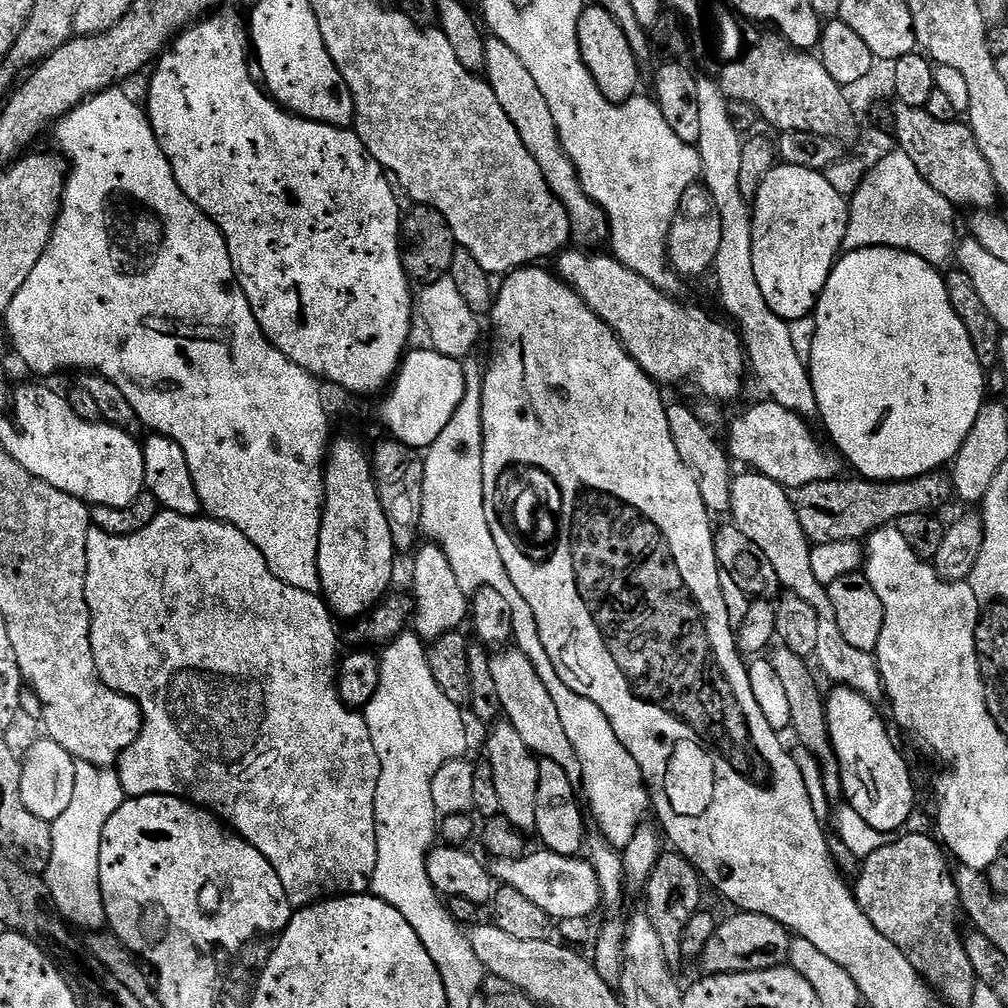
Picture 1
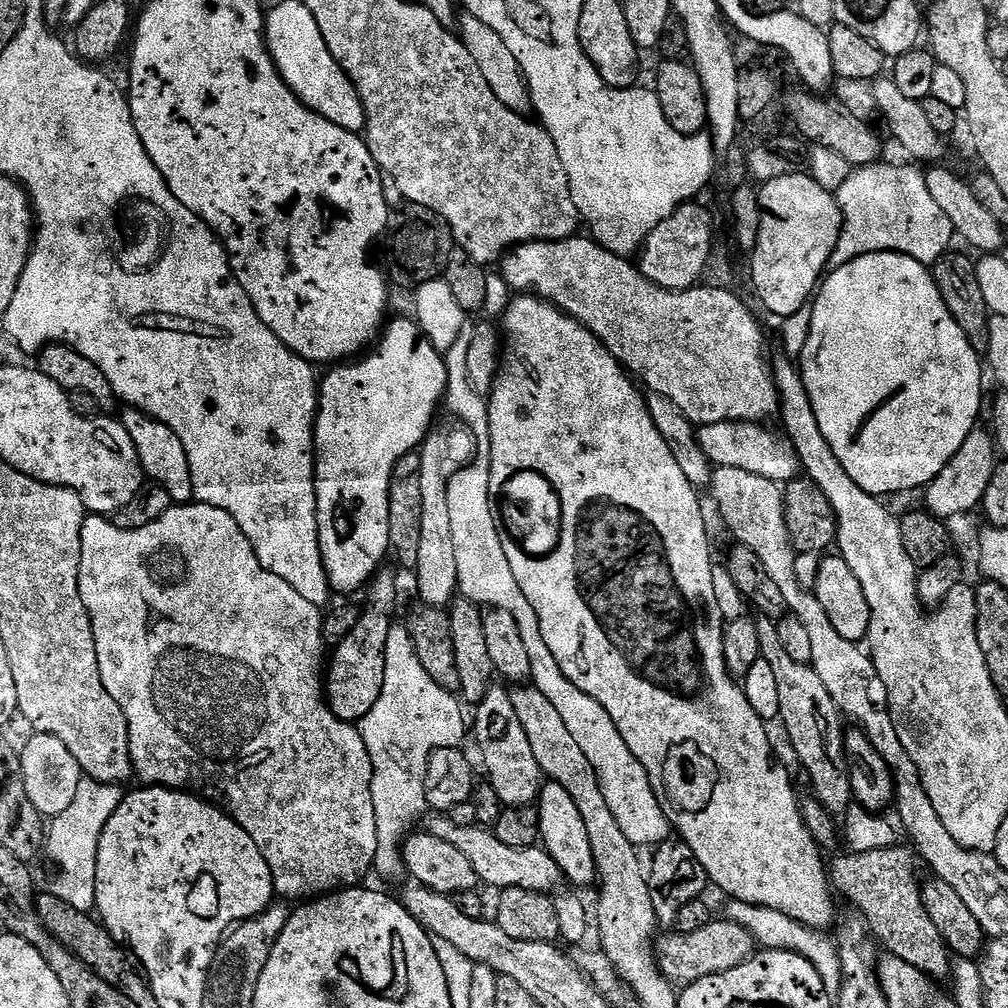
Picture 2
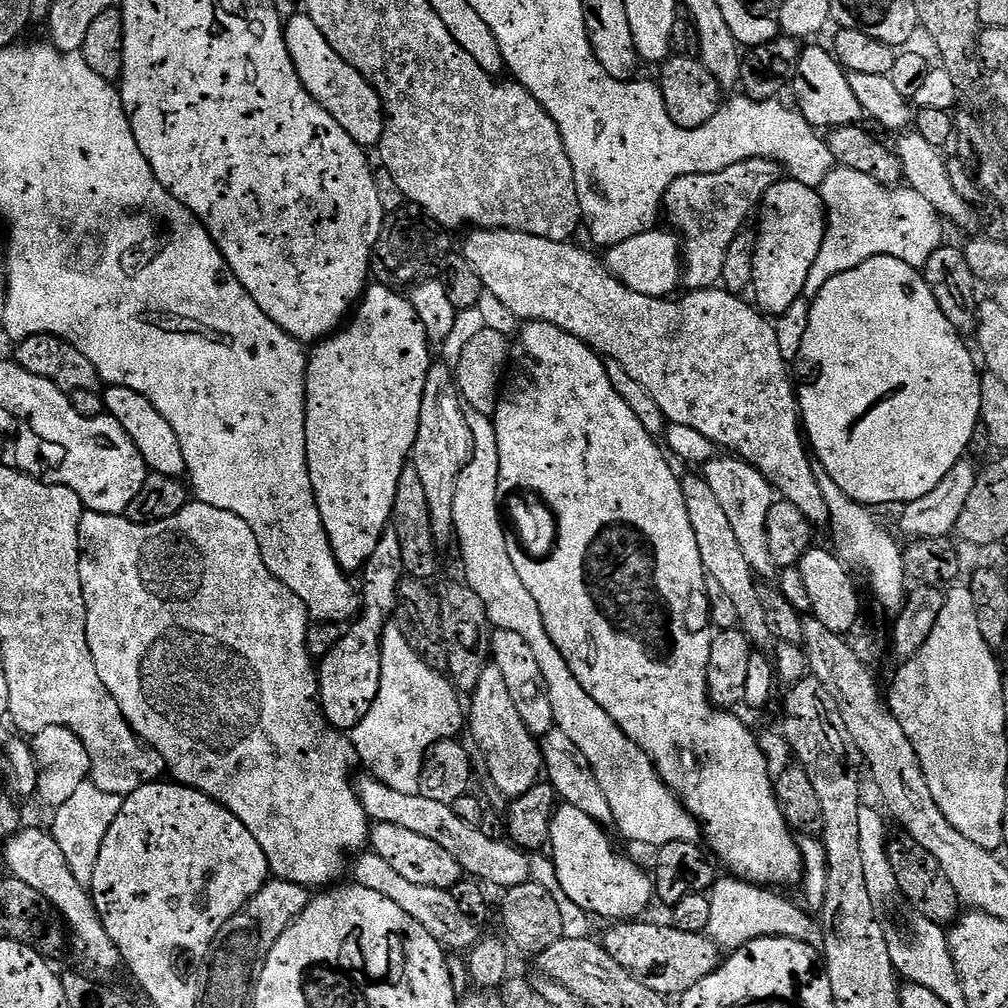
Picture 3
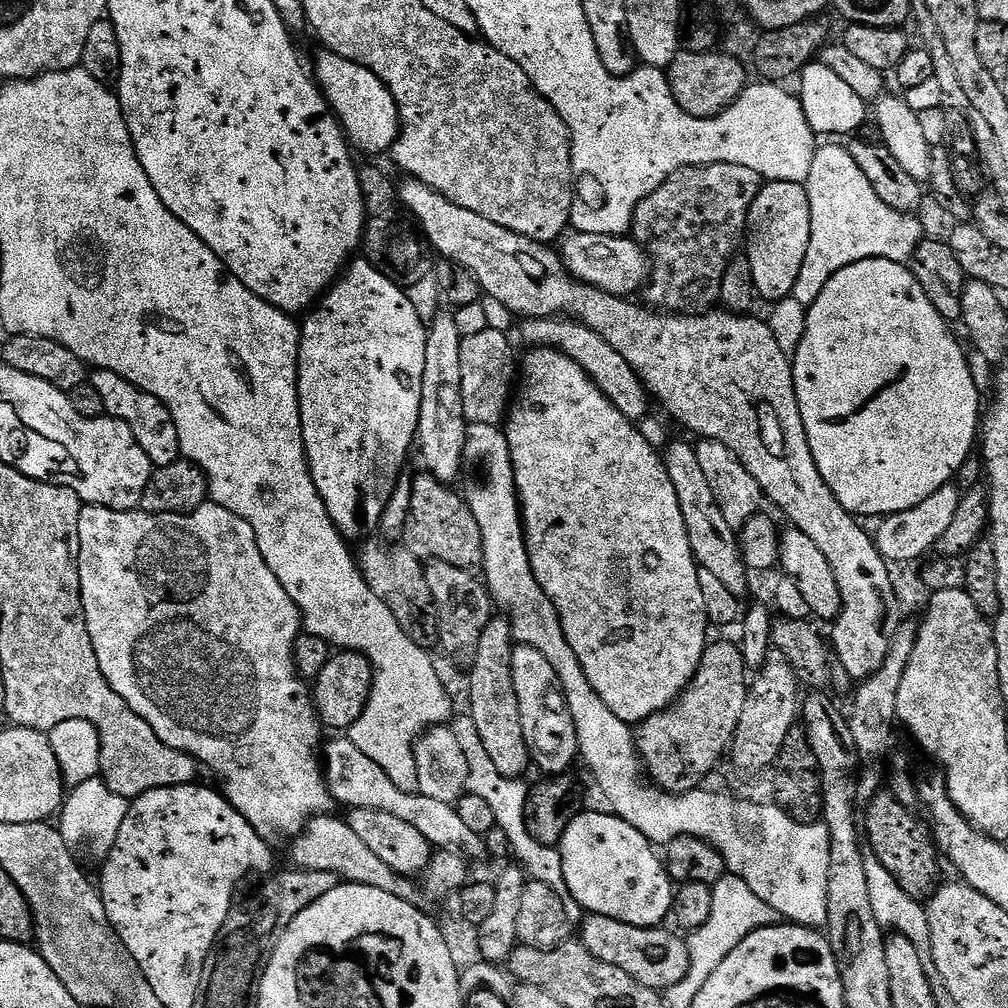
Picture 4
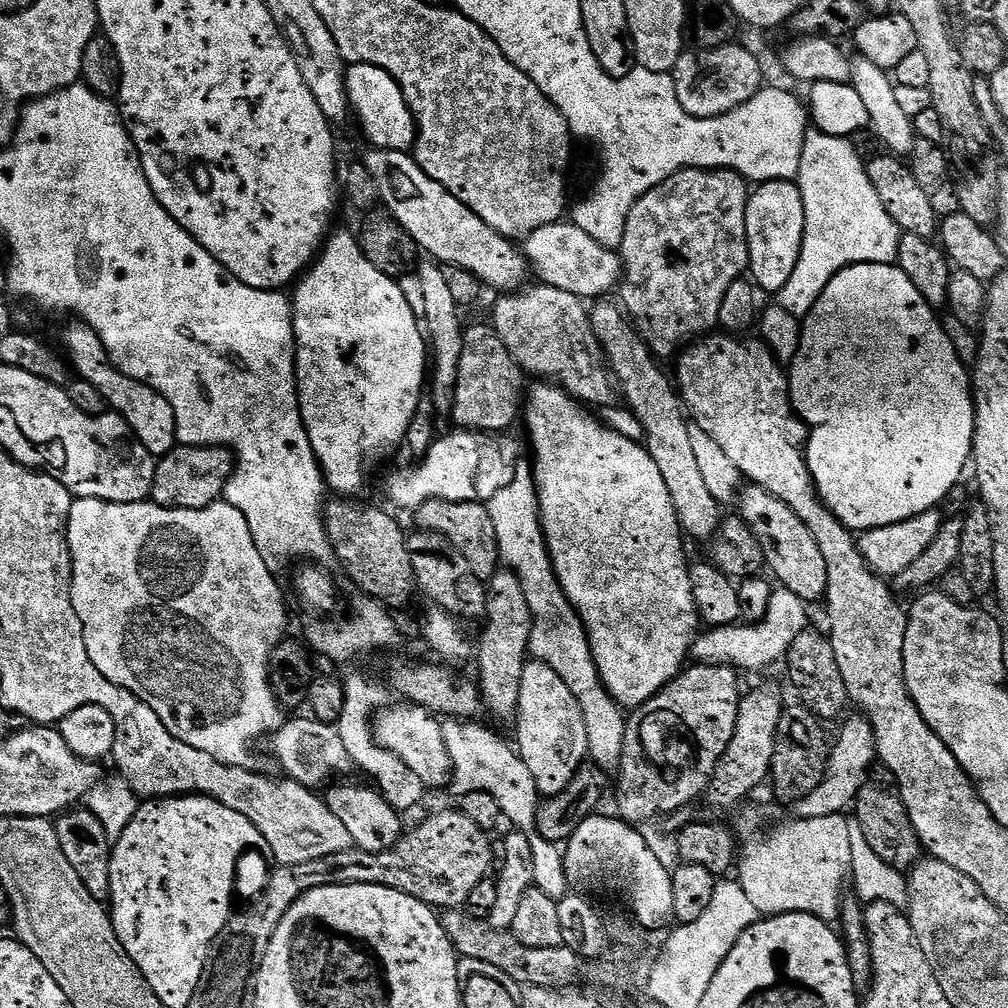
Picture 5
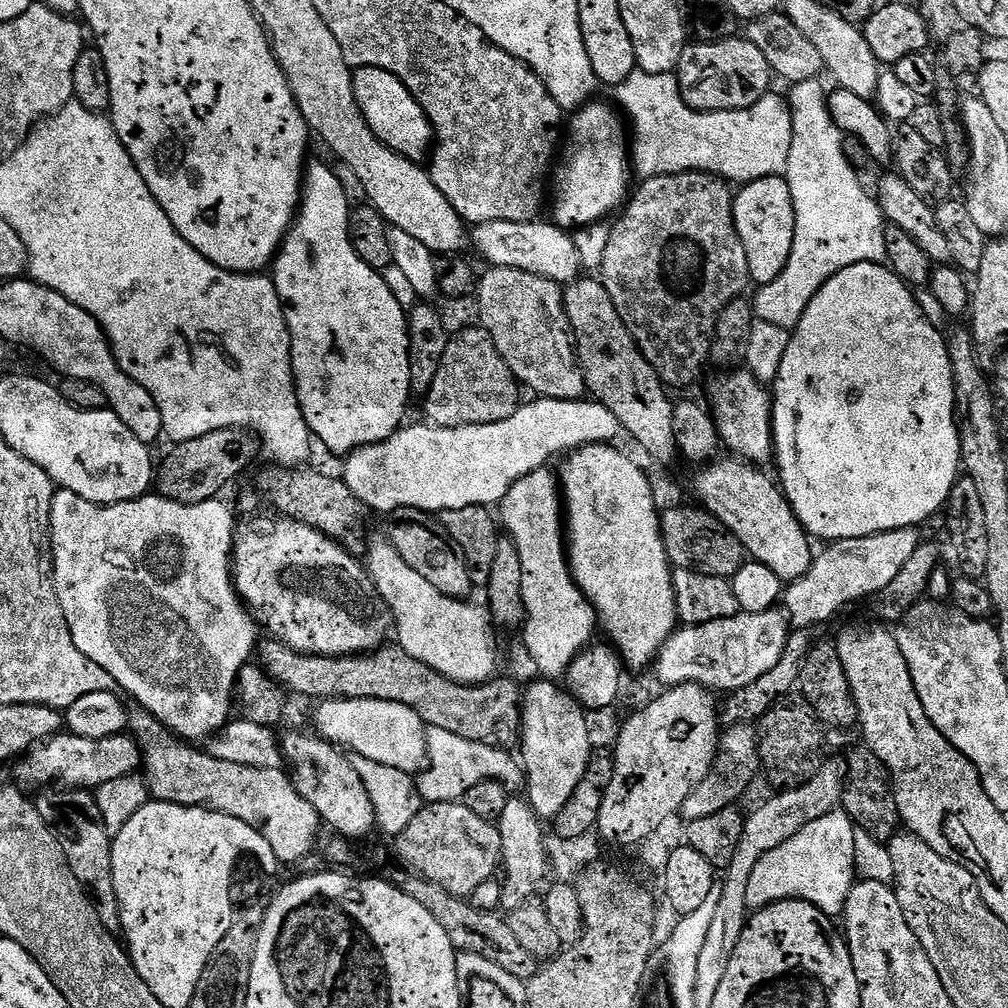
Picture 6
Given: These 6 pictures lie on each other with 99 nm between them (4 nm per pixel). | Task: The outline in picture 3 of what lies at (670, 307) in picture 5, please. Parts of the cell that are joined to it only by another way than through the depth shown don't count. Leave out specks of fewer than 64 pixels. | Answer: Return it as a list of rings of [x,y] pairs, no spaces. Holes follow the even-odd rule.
[[[746,158],[746,162],[734,162],[734,166],[726,166],[726,170],[718,170],[710,174],[686,174],[678,178],[666,190],[662,205],[663,215],[673,229],[682,237],[682,284],[685,289],[714,288],[721,283],[722,266],[725,265],[726,250],[737,234],[749,222],[748,215],[757,211],[760,199],[770,186],[785,179],[785,169],[776,160],[770,158]]]

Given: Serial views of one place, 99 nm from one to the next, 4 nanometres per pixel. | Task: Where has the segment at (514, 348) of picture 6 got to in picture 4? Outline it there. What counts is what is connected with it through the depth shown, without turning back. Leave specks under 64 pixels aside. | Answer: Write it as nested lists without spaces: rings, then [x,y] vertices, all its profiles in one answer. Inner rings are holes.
[[[554,316],[528,318],[521,324],[524,325],[520,328],[520,336],[528,343],[528,346],[556,348],[574,362],[578,362],[578,366],[582,366],[582,370],[586,370],[586,374],[598,386],[598,390],[602,390],[602,394],[606,394],[609,402],[627,420],[639,422],[649,415],[650,397],[648,389],[637,378],[635,370],[626,362],[626,358],[622,358],[622,354],[618,354],[618,350],[614,350],[614,346],[610,346],[610,342],[598,338],[598,334],[594,334],[594,330],[590,330],[578,320]]]

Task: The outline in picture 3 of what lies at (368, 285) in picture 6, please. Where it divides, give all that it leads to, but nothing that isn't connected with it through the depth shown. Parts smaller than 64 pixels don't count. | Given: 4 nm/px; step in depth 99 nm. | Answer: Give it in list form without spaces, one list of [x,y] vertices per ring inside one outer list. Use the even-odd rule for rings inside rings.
[[[376,282],[365,288],[362,299],[357,303],[350,319],[331,336],[319,341],[311,349],[306,370],[306,462],[310,482],[314,486],[314,494],[318,502],[318,510],[322,514],[322,526],[330,538],[330,546],[334,550],[334,558],[338,566],[346,574],[359,573],[364,564],[377,549],[382,532],[392,519],[394,494],[398,490],[398,478],[402,478],[402,470],[409,463],[412,447],[418,434],[418,418],[422,414],[422,390],[426,390],[426,374],[432,369],[434,357],[428,353],[430,341],[414,306],[407,295],[386,288]]]

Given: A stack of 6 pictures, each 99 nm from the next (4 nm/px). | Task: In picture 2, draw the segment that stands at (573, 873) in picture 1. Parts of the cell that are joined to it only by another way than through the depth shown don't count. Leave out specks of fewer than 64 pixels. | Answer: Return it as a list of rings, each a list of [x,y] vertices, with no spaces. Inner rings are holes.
[[[432,814],[427,817],[426,830],[434,838],[442,838],[442,842],[450,842],[450,846],[456,847],[462,855],[474,866],[478,878],[485,885],[493,884],[496,890],[505,888],[521,888],[522,890],[534,890],[535,892],[555,893],[556,887],[562,884],[560,867],[543,847],[527,848],[526,850],[514,850],[514,846],[505,846],[498,842],[495,831],[484,826],[467,828],[466,826],[454,826],[446,814]]]

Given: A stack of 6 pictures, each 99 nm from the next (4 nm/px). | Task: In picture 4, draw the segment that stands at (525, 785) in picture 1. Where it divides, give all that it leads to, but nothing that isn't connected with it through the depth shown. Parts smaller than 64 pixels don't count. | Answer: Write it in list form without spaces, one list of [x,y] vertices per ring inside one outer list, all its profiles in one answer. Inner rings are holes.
[[[504,618],[492,619],[482,630],[482,638],[470,660],[472,673],[468,676],[468,707],[466,708],[478,728],[486,753],[490,754],[490,759],[498,772],[520,778],[525,775],[523,772],[528,766],[530,768],[530,759],[527,744],[523,740],[518,696],[515,694],[514,682],[512,682],[513,647],[511,624]]]

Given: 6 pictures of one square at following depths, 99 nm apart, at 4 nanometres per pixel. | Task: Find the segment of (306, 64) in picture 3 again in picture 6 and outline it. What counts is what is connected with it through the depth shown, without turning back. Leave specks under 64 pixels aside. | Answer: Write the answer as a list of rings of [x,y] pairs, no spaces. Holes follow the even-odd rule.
[[[358,68],[353,71],[354,94],[370,130],[383,144],[390,146],[408,160],[424,162],[434,147],[432,123],[426,118],[422,106],[406,90],[406,86],[394,74],[381,68]]]

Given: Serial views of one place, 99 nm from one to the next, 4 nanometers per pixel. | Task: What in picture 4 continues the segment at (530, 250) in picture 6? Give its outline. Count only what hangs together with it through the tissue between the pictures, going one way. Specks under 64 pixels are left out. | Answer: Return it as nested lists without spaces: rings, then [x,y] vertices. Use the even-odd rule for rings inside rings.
[[[572,230],[563,237],[558,251],[560,257],[564,259],[569,274],[606,294],[631,297],[645,287],[648,279],[650,267],[648,254],[627,235],[607,236],[606,234],[586,234]]]

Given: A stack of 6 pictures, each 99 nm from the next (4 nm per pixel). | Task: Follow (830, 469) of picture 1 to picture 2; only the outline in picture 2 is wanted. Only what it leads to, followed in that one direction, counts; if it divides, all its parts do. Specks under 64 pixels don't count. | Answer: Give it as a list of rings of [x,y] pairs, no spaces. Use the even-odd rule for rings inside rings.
[[[722,422],[701,425],[697,429],[697,436],[703,453],[713,467],[746,470],[749,474],[758,474],[758,478],[766,478],[783,486],[797,479],[802,469],[794,446],[779,431],[776,432],[771,432],[768,426],[760,422],[747,424]]]

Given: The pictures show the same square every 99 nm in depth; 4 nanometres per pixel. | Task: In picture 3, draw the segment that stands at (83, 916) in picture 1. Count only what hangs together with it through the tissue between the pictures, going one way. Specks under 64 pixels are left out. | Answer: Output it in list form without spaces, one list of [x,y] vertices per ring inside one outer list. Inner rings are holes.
[[[94,783],[83,784],[74,790],[72,797],[63,806],[55,809],[50,825],[53,838],[66,854],[66,862],[70,862],[70,870],[74,870],[74,878],[85,886],[91,885],[94,878],[94,866],[98,866],[98,854],[102,850],[104,835],[110,830],[114,818],[118,818],[118,810],[122,810],[124,797],[118,794],[106,794],[106,790],[98,790]]]

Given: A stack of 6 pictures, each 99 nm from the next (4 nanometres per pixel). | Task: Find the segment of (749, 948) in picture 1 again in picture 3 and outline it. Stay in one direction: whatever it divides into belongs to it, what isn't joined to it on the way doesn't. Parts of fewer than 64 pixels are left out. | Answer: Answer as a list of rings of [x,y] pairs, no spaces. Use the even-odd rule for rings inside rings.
[[[616,922],[605,936],[604,949],[642,986],[650,986],[665,998],[679,998],[690,986],[698,986],[702,978],[715,972],[722,963],[722,949],[707,934],[687,932],[672,927],[671,923],[640,924],[644,922]]]

